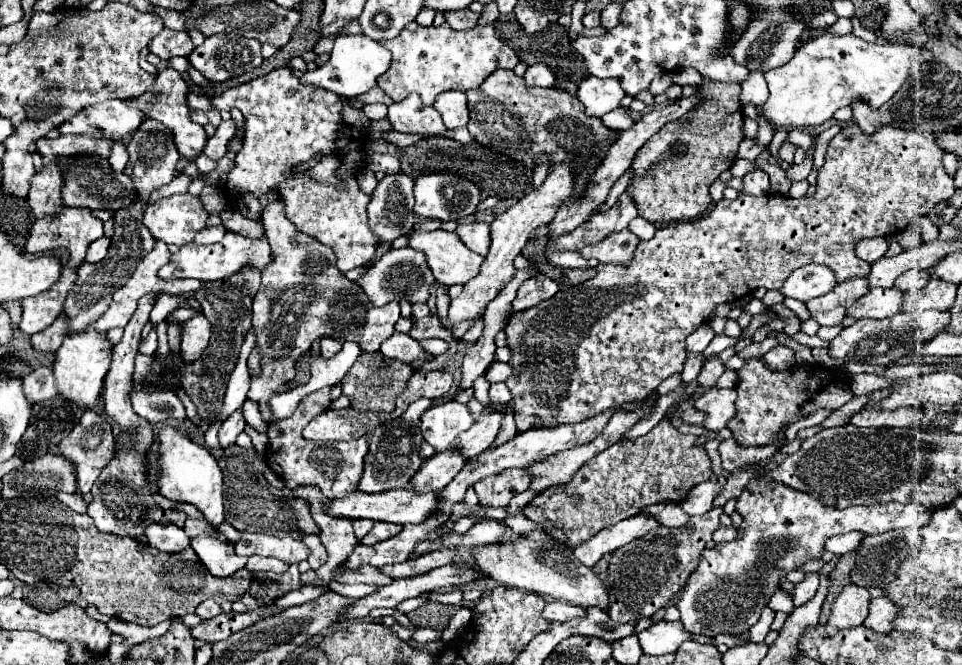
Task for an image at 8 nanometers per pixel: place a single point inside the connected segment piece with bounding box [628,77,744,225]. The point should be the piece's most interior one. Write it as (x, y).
(672, 172)

